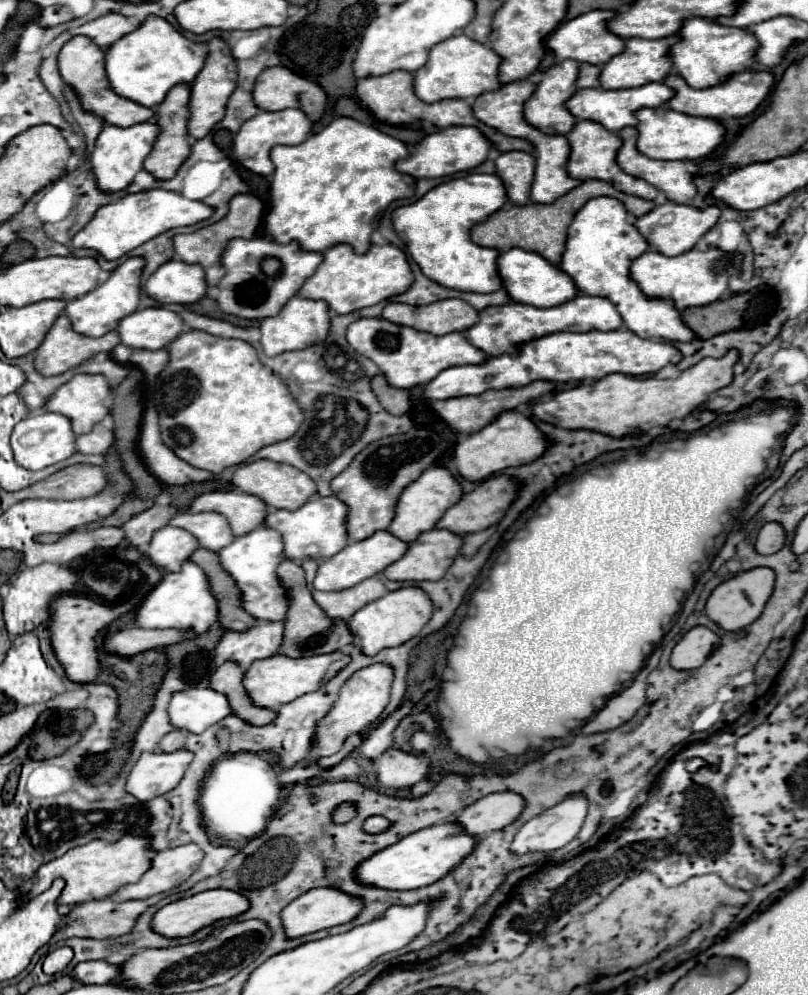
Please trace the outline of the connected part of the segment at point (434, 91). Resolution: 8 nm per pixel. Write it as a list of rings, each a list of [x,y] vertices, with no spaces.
[[[454,35],[442,43],[434,45],[426,65],[420,67],[418,71],[414,71],[416,95],[424,103],[436,103],[436,101],[444,101],[444,99],[476,99],[478,95],[482,95],[482,91],[494,91],[494,87],[502,87],[502,83],[498,79],[500,63],[502,63],[502,57],[492,47],[482,45],[482,43],[478,43],[466,35]]]

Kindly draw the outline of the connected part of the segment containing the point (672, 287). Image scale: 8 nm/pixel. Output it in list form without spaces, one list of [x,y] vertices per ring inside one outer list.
[[[710,247],[706,251],[690,249],[676,257],[666,257],[654,249],[646,251],[638,259],[634,259],[630,267],[630,277],[638,283],[646,297],[668,297],[674,301],[676,309],[684,311],[694,305],[710,305],[728,295],[730,277],[740,275],[742,271],[742,253],[726,253],[718,247]]]

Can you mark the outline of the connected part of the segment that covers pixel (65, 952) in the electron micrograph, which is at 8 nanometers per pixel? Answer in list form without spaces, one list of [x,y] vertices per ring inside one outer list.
[[[58,947],[56,951],[48,953],[48,957],[44,959],[42,969],[44,969],[46,975],[58,975],[68,967],[72,957],[74,957],[74,951],[70,947]]]

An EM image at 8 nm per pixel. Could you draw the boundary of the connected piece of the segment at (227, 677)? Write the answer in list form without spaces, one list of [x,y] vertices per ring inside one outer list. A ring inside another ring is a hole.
[[[226,661],[212,675],[210,687],[224,693],[230,701],[232,711],[238,717],[242,717],[244,721],[248,721],[252,725],[268,725],[270,721],[276,719],[278,713],[272,709],[266,709],[266,707],[254,707],[254,703],[250,703],[250,697],[246,695],[246,689],[242,687],[244,675],[246,675],[244,667],[240,667],[234,661]]]

